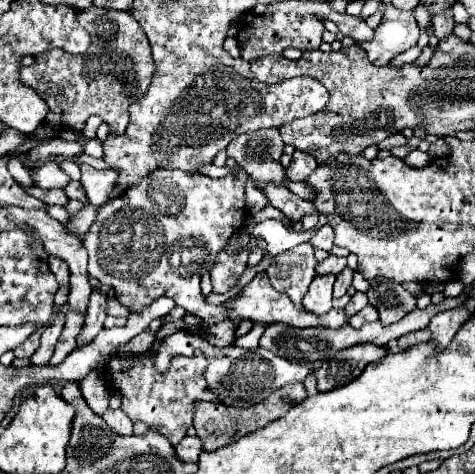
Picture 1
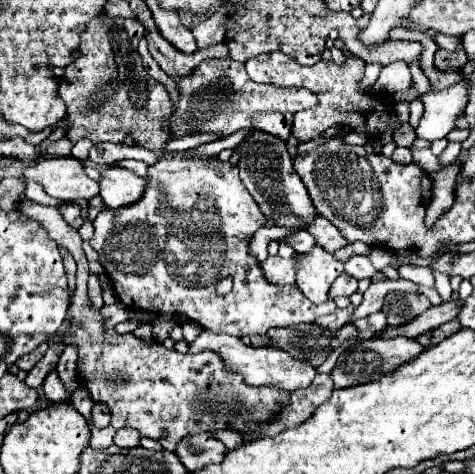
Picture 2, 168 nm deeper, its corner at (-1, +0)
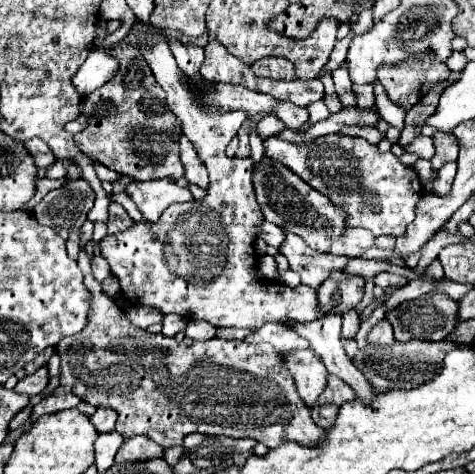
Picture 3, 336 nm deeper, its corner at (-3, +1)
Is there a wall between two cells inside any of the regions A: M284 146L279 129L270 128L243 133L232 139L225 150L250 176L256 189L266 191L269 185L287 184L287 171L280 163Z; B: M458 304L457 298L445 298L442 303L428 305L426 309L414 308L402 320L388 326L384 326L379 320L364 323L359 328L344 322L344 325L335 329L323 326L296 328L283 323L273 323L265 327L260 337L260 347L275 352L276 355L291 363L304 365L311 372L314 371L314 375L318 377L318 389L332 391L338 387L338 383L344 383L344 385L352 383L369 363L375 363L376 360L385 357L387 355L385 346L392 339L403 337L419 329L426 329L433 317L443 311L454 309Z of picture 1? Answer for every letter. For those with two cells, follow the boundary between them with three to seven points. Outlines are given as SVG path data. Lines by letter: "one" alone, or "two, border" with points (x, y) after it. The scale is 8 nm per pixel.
A: one
B: two, border (384, 346), (369, 341), (347, 346), (338, 350), (313, 370)

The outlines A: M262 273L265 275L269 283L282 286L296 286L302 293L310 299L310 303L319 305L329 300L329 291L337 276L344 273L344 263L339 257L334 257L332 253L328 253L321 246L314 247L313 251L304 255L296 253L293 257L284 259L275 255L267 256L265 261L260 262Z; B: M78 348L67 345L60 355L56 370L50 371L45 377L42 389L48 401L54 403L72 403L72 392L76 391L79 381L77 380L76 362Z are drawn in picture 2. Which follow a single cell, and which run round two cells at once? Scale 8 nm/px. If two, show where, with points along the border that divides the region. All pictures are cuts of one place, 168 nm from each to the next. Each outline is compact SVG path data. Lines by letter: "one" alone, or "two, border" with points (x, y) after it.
A: two, border (303, 257), (295, 264), (296, 285)
B: two, border (56, 369), (59, 378), (72, 391)

